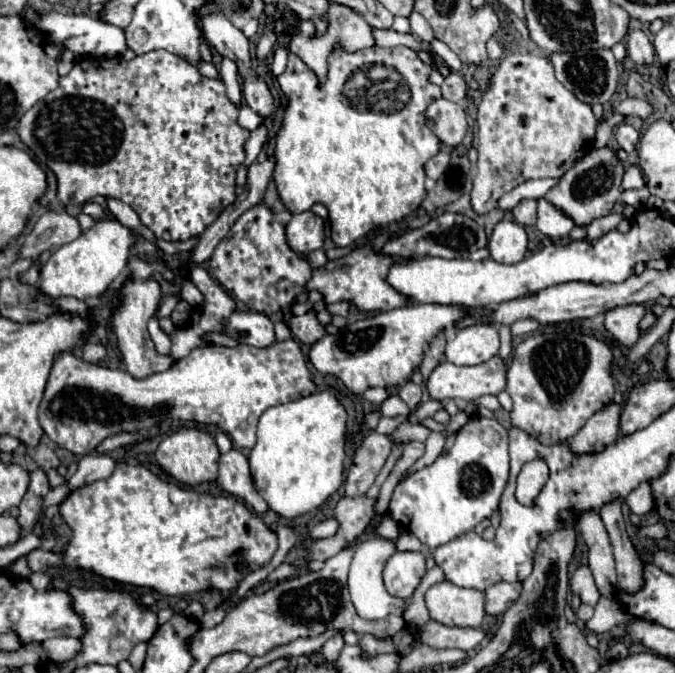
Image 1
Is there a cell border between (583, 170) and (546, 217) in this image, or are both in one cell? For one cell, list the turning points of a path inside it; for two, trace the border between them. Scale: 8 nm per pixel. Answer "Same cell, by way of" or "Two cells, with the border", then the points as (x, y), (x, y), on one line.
Two cells, with the border (544, 198), (549, 204), (556, 206), (557, 210), (560, 210), (565, 216), (573, 220), (574, 225)

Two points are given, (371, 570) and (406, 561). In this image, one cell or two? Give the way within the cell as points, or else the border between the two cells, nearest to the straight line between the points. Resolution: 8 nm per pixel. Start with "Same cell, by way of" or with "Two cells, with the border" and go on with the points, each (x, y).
Two cells, with the border (398, 551), (387, 560), (382, 577), (385, 588), (391, 596), (406, 600)

